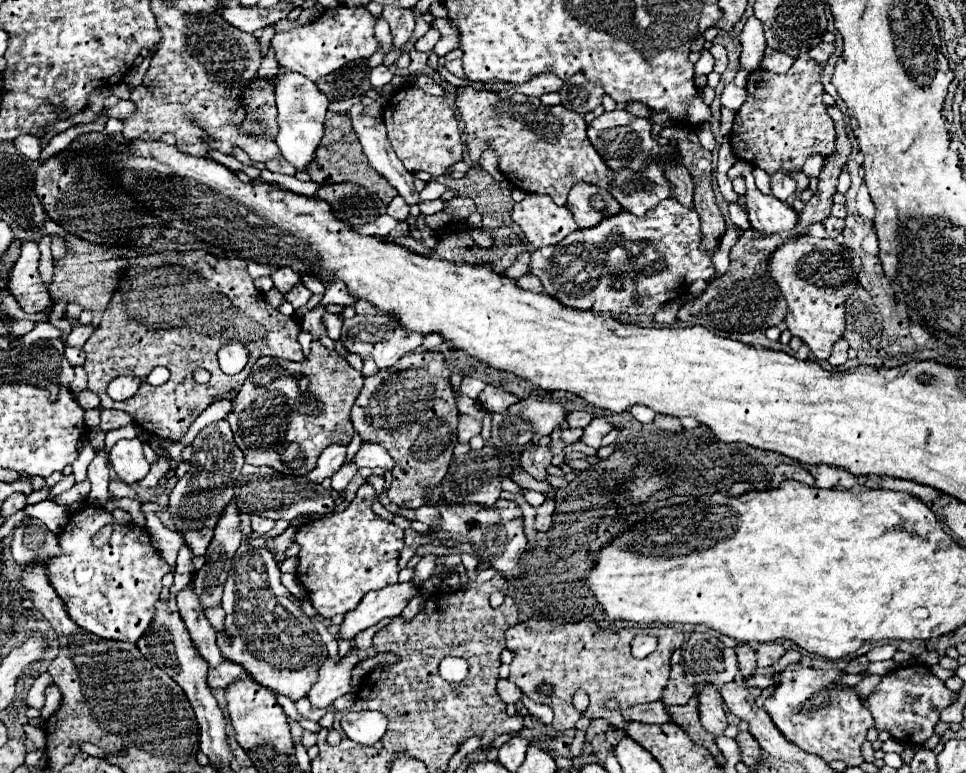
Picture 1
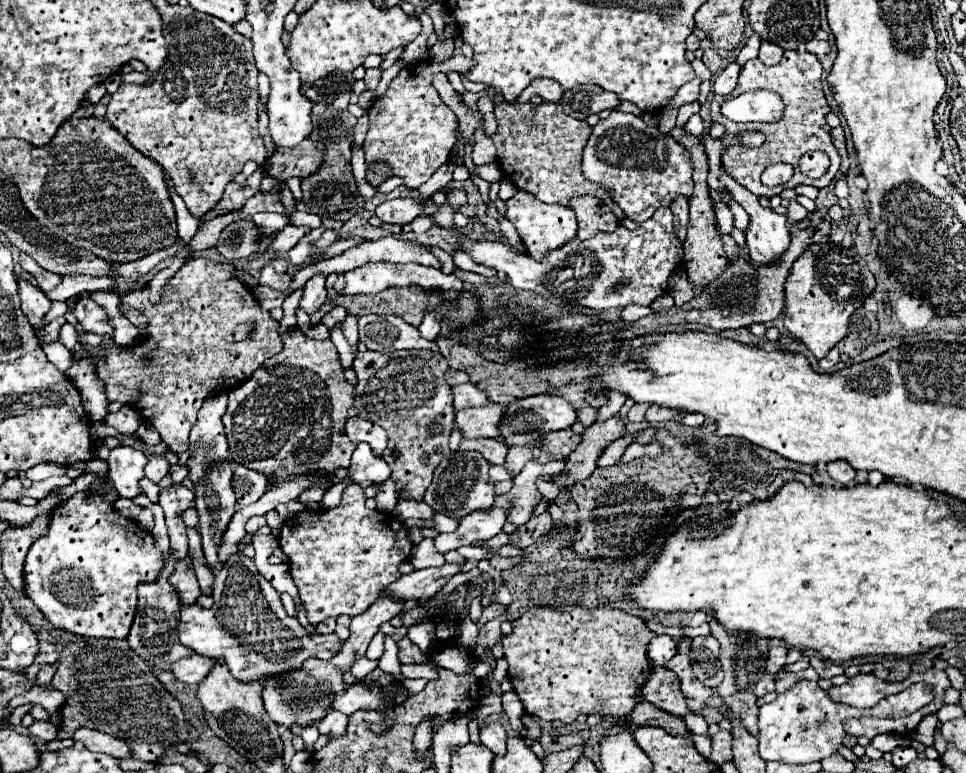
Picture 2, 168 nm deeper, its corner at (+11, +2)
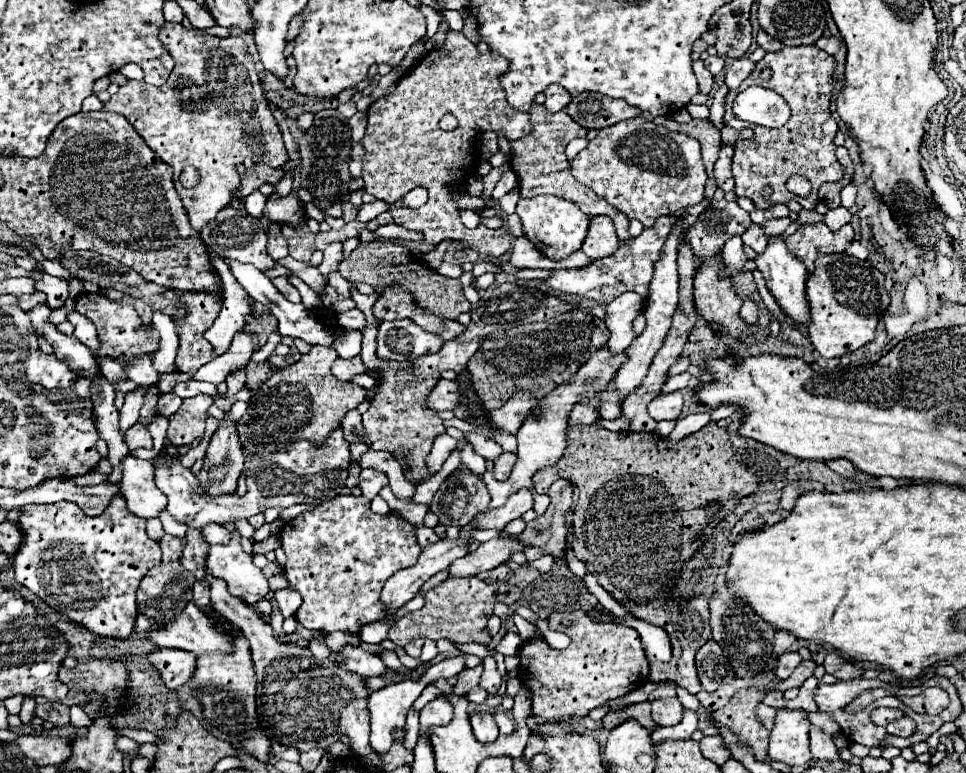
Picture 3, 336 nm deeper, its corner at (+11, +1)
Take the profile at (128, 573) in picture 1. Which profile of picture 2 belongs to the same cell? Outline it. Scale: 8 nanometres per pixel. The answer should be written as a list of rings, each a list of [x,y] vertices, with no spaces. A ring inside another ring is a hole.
[[[111,482],[105,490],[105,494],[95,490],[77,492],[53,510],[47,534],[29,548],[23,582],[25,594],[53,626],[87,638],[127,638],[137,608],[137,582],[153,582],[161,572],[165,558],[147,530],[141,530],[135,520],[129,520],[115,510],[119,494]]]

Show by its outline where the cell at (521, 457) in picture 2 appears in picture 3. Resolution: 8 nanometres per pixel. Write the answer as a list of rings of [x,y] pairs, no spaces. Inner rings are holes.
[[[501,453],[501,457],[495,459],[495,479],[497,481],[509,479],[515,461],[517,461],[517,455],[515,453]]]

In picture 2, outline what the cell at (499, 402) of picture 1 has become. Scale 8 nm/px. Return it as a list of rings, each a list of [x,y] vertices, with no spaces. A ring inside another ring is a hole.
[[[471,382],[467,384],[457,384],[451,388],[453,396],[455,396],[455,410],[463,410],[463,408],[471,408],[471,406],[487,406],[491,404],[487,400],[487,394],[483,390],[479,390],[477,386],[473,386]]]

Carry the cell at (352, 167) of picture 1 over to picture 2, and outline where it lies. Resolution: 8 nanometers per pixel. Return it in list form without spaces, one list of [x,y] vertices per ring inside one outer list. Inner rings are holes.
[[[303,140],[293,148],[275,148],[271,158],[263,164],[263,170],[267,176],[281,182],[291,176],[305,178],[321,166],[323,152],[323,144],[311,140]]]

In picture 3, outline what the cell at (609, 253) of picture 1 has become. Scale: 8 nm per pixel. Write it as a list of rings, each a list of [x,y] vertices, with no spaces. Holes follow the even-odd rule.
[[[661,215],[657,217],[657,223],[649,229],[643,229],[643,233],[639,237],[625,241],[619,241],[619,247],[613,255],[603,257],[603,259],[595,259],[591,261],[587,267],[581,269],[557,269],[551,271],[551,275],[545,279],[547,287],[553,291],[559,291],[563,295],[579,295],[585,299],[593,299],[597,303],[611,303],[617,295],[625,293],[625,291],[635,291],[641,297],[649,297],[649,283],[653,279],[653,267],[657,263],[657,259],[661,257],[665,239],[669,237],[669,231],[673,229],[671,217]]]

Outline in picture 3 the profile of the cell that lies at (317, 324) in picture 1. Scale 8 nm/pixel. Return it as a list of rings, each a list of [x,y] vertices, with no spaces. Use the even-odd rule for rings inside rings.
[[[331,243],[325,251],[323,251],[323,261],[319,265],[319,271],[321,275],[327,279],[329,273],[333,269],[337,269],[337,265],[343,261],[343,255],[341,255],[341,243]]]

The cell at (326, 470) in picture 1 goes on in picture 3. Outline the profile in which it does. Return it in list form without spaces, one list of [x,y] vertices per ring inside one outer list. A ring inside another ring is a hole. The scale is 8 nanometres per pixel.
[[[235,527],[227,545],[211,545],[207,567],[219,579],[225,579],[231,595],[253,605],[267,595],[269,583],[261,569],[251,563],[251,557],[241,547],[241,533]]]

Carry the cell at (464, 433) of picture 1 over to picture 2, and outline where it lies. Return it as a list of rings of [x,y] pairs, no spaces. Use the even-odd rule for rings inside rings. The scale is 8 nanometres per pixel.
[[[487,404],[477,408],[465,408],[455,414],[455,422],[463,428],[465,438],[497,438],[501,440],[499,424],[505,414],[505,406],[501,404]]]

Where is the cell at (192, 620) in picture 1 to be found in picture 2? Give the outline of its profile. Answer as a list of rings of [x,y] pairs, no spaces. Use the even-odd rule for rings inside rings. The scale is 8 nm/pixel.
[[[189,554],[183,560],[177,562],[169,582],[173,582],[173,586],[177,586],[177,592],[181,594],[181,604],[193,604],[193,602],[197,602],[201,590],[199,590],[197,578],[195,578]]]

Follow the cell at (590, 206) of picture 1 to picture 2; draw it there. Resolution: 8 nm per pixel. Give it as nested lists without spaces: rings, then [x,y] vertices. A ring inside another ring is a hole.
[[[593,196],[573,198],[569,206],[577,214],[577,222],[579,222],[577,238],[579,240],[587,240],[595,236],[597,232],[613,232],[619,224],[615,214],[607,206],[601,206],[601,202],[597,202],[597,198]]]

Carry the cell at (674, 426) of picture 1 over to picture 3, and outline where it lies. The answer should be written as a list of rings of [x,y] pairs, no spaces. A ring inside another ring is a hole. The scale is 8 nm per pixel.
[[[675,391],[675,393],[669,393],[669,395],[655,397],[649,403],[649,415],[655,421],[661,421],[661,419],[675,421],[681,415],[681,407],[683,407],[683,395],[681,395],[681,391]]]

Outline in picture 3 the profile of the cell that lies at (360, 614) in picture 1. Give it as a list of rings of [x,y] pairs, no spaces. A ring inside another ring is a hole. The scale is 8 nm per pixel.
[[[515,537],[509,539],[491,539],[481,543],[473,553],[453,561],[449,565],[449,577],[469,577],[479,571],[489,571],[501,563],[507,563],[509,555],[515,551],[523,551],[523,543]]]

